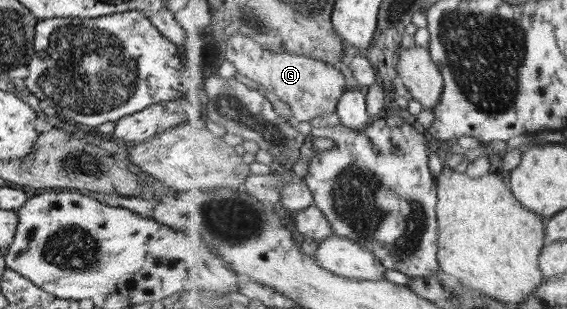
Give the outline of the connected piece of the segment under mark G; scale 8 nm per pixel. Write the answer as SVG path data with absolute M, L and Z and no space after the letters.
M237 34L226 43L225 57L237 71L260 84L273 93L281 102L287 104L292 116L300 121L311 121L313 117L336 113L341 97L347 93L349 86L345 83L345 75L328 63L306 55L270 52L259 43L251 43L251 39Z

